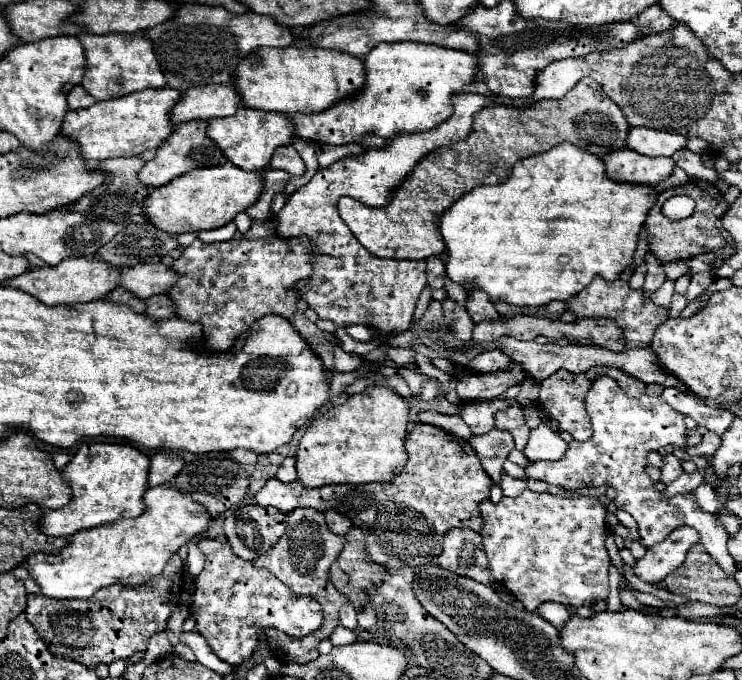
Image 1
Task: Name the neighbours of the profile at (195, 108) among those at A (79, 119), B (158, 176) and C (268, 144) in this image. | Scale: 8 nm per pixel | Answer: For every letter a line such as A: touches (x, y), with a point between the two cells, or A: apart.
A: touches (172, 109)
B: touches (191, 120)
C: touches (228, 115)

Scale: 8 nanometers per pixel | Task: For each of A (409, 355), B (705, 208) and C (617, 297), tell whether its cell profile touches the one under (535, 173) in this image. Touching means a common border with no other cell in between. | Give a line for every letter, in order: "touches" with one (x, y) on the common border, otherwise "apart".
A: apart
B: touches (650, 209)
C: touches (589, 284)

